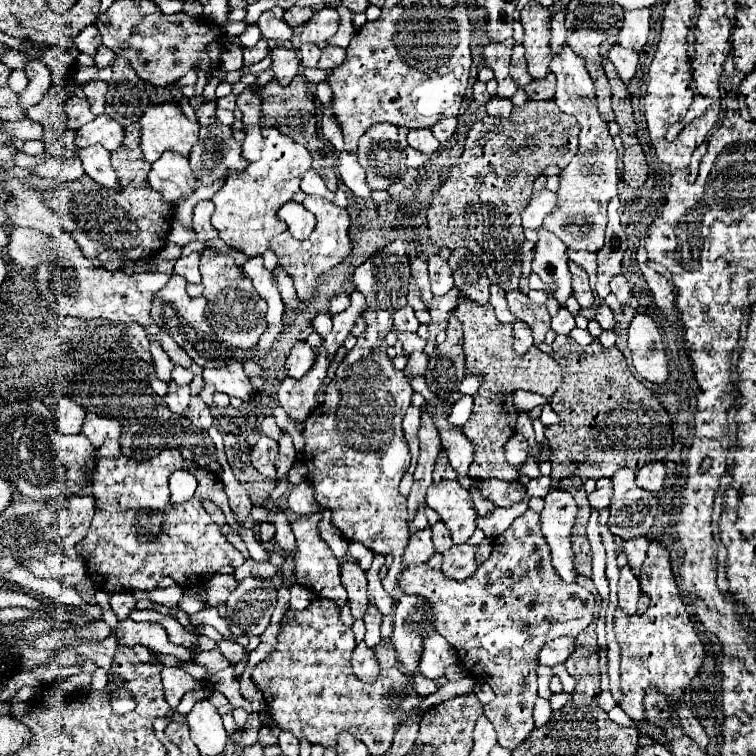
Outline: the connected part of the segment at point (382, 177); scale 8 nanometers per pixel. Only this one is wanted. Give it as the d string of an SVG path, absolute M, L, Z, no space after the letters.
M382 122L382 124L368 128L362 134L362 138L358 140L358 152L356 154L358 154L362 168L368 174L368 184L372 190L386 190L390 184L394 184L408 170L404 164L406 154L398 144L398 128L394 124L388 124L388 122Z

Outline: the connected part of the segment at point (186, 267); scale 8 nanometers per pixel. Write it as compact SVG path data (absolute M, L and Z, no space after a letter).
M192 252L190 256L182 256L182 258L176 262L174 272L180 274L182 278L186 278L186 282L190 282L190 284L200 284L198 260L200 260L200 254L198 254L198 252Z

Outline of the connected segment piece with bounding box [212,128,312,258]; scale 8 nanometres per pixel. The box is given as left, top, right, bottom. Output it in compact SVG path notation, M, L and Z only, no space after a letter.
M262 128L262 136L266 138L262 158L248 164L244 172L232 172L222 190L218 190L212 198L216 208L212 212L212 226L218 230L226 246L244 252L248 258L264 254L270 238L286 230L286 226L280 226L282 222L276 212L300 190L302 172L312 166L310 152L288 136L276 132L276 128Z

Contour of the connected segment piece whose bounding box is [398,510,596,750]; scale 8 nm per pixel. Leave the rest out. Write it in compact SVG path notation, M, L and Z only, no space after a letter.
M528 510L524 512L524 516L516 518L512 526L494 540L492 556L468 580L456 582L452 578L446 578L440 570L430 568L428 564L416 564L416 566L406 566L400 572L398 588L402 590L402 594L420 596L426 600L428 606L432 606L430 620L434 628L456 648L458 658L464 664L464 668L470 672L470 676L474 676L478 682L490 684L490 688L496 694L496 700L484 706L484 716L494 724L494 730L498 734L498 744L508 750L514 750L520 742L528 738L528 734L534 728L532 708L534 702L538 700L536 656L540 648L556 636L578 636L578 632L584 630L594 620L594 610L596 610L596 600L586 588L582 588L576 582L568 584L560 580L560 576L552 568L550 548L546 546L546 540L540 532L540 516Z

